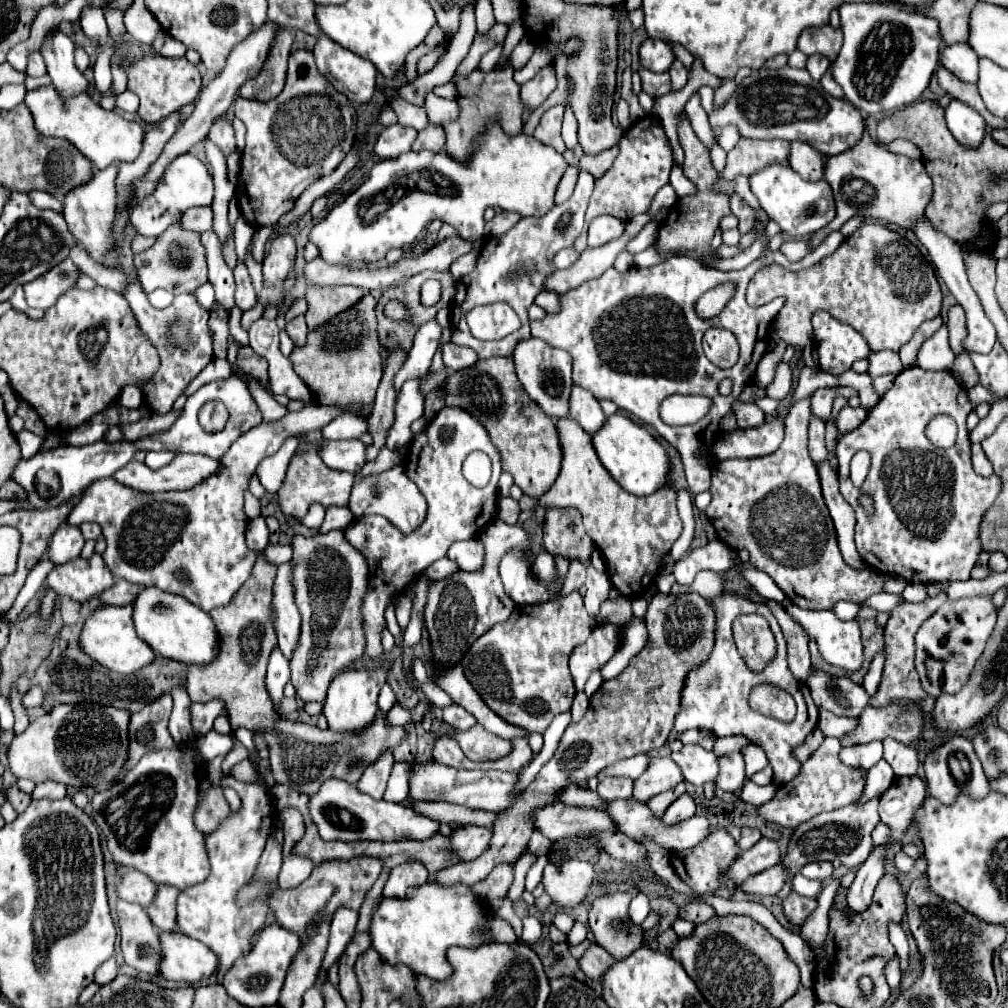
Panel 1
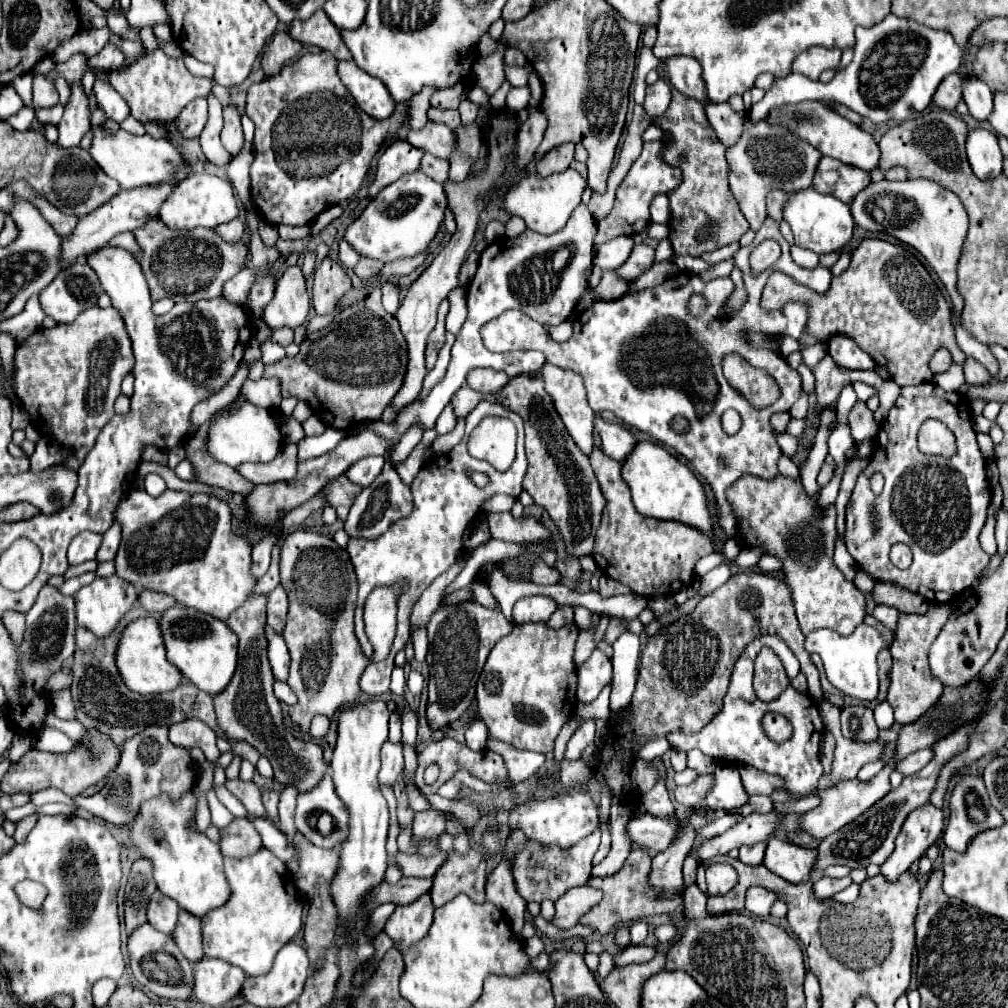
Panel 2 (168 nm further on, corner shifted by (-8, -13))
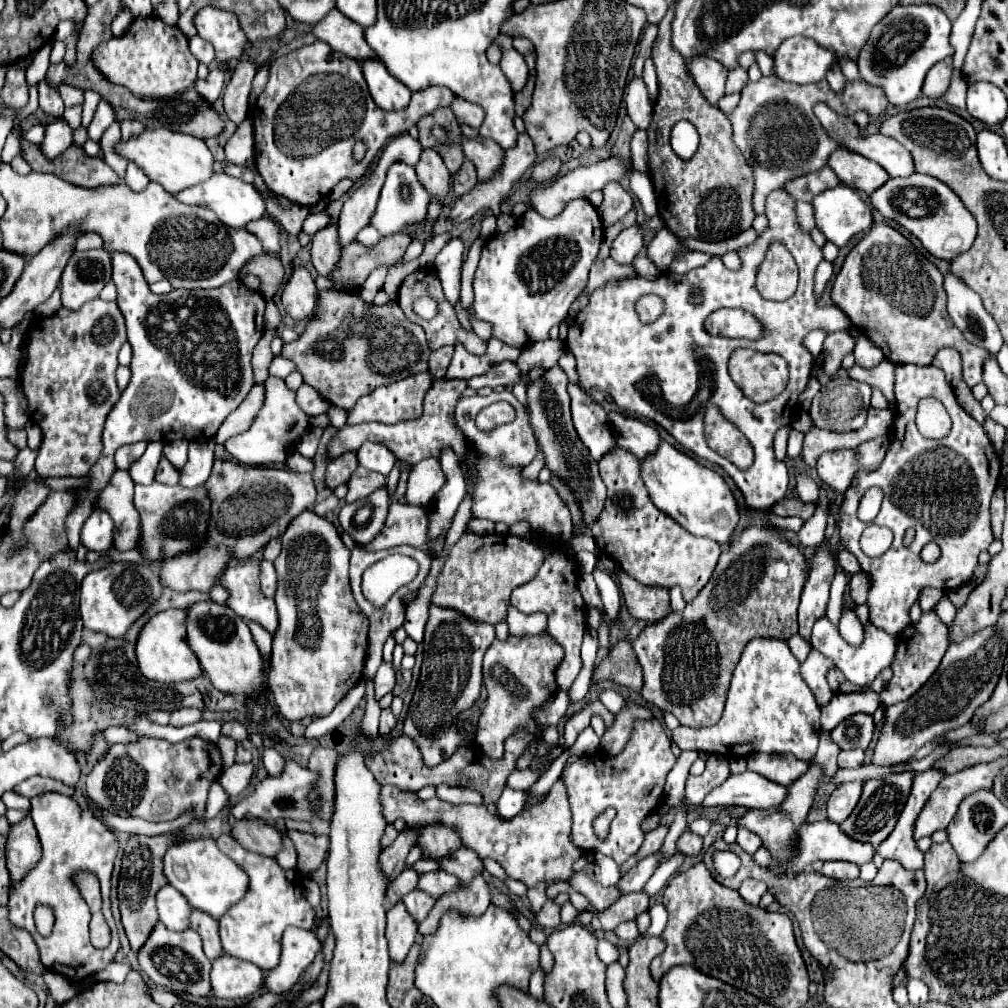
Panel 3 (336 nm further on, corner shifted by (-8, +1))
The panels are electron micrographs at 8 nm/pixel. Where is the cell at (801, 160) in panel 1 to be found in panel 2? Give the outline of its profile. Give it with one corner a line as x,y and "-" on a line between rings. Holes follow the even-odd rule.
827,156
819,162
813,178
813,188
817,192
831,194
843,200
845,204
851,204
855,194
867,188
867,184
871,184
871,176
865,170
859,170

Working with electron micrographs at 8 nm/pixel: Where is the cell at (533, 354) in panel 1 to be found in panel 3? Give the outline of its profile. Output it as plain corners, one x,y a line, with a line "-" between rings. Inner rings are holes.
569,384
567,392
571,396
571,414
577,434
589,448
591,456
599,460
603,454
607,454
607,450
615,448
615,432
609,428
607,412
577,384

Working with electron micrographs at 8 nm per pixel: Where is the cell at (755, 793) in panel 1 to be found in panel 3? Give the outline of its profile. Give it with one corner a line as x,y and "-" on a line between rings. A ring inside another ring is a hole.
677,850
673,856
669,856
669,858
657,868
657,872
651,876
651,880
649,880
647,886
645,886
645,892
651,894
651,896
655,896
657,892
661,892
661,890
665,888
665,884
673,878
673,874
679,872
683,860
685,860
685,854
683,854
681,850

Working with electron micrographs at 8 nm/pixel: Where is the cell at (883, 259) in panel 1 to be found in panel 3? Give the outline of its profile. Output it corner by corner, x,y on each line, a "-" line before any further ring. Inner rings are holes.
887,224
871,226
847,254
833,282
831,300
863,336
881,348
889,362
929,366
937,350
949,346
961,352
963,382
969,388
981,382
983,358
987,358
989,352
963,338
945,308
943,274
895,228

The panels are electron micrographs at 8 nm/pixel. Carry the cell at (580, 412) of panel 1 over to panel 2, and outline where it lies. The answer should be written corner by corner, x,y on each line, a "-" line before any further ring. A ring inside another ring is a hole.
597,416
595,420
595,432
597,446
617,462
623,462
637,444
637,438
625,426
617,422
607,422
601,416

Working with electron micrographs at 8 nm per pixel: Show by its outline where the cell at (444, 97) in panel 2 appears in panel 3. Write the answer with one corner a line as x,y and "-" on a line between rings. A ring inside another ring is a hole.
317,40
309,46
303,46
303,48
297,48
289,54
285,54
285,56
279,56
269,64
267,86
261,92
261,96
255,104
255,110
253,110
255,168
273,194
283,196
283,198
291,200
293,204
311,208
319,200
327,198
327,194
333,190
333,186
339,180
343,180
343,178
359,180
365,174
371,160
375,158
375,154
381,152
391,138
407,132
407,128
417,124
419,118
423,118
425,114
431,114
433,110
437,110
441,106
449,106
453,102
453,98
455,98
455,94
451,90
447,90
445,86
429,86
425,90
413,92
407,108
391,110
391,112
381,110
373,102
373,98
367,90
359,60
349,58
349,56
333,50
327,42
-
359,140
365,142
365,146
367,146
363,160
357,160
353,156
353,146

